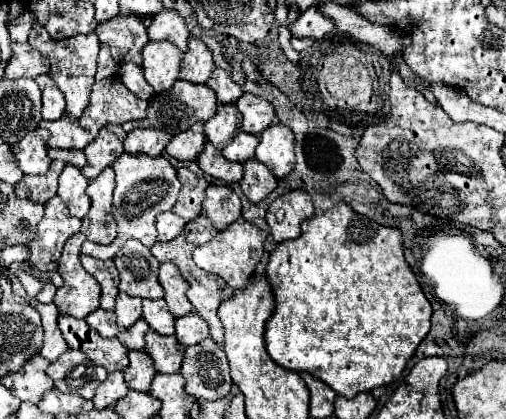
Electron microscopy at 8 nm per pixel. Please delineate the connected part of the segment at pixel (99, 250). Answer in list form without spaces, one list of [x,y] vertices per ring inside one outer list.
[[[122,153],[114,161],[112,167],[114,167],[114,173],[116,173],[112,213],[114,213],[114,219],[118,223],[118,237],[110,245],[96,245],[96,243],[84,241],[82,249],[80,249],[80,255],[88,255],[88,257],[94,257],[94,259],[112,259],[128,239],[138,239],[146,247],[152,247],[156,243],[154,219],[156,219],[158,213],[170,211],[174,207],[178,191],[180,191],[180,181],[176,177],[176,169],[162,155],[150,157],[150,155]]]

